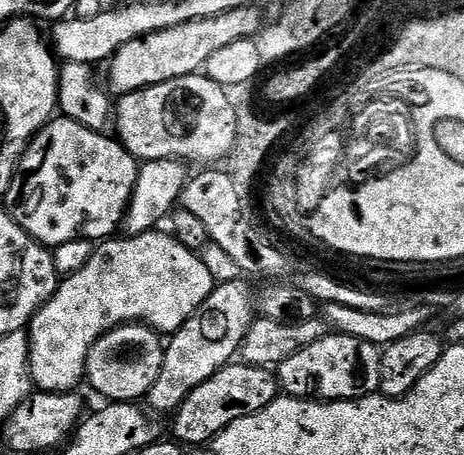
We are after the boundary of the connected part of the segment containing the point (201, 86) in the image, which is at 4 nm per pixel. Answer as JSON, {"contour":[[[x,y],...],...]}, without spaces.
{"contour":[[[195,74],[193,76],[185,76],[184,78],[172,78],[168,82],[160,82],[156,86],[148,86],[135,92],[129,92],[126,96],[117,97],[114,105],[114,119],[112,124],[115,129],[118,127],[118,133],[116,133],[117,139],[133,154],[134,159],[139,162],[148,160],[180,160],[183,162],[191,162],[190,160],[195,160],[196,163],[202,164],[198,166],[210,166],[213,165],[210,164],[213,160],[225,161],[229,157],[231,150],[234,149],[234,143],[239,138],[238,115],[234,109],[231,93],[223,88],[221,84],[209,80],[205,74]]]}

